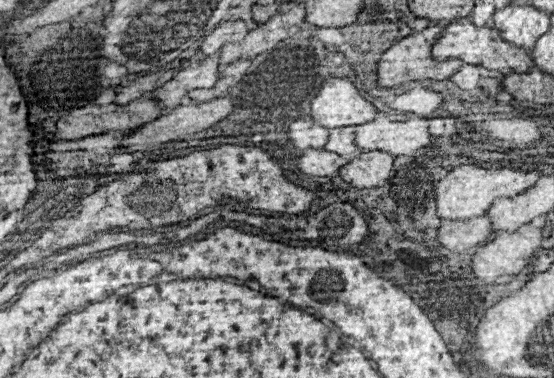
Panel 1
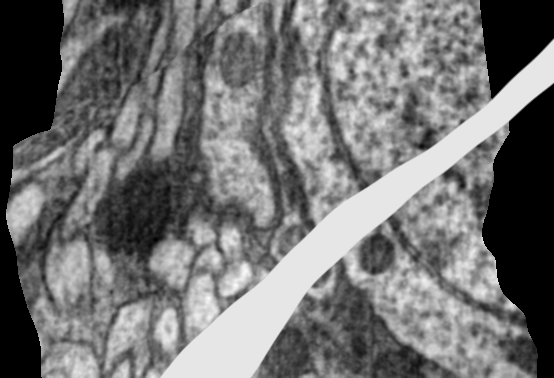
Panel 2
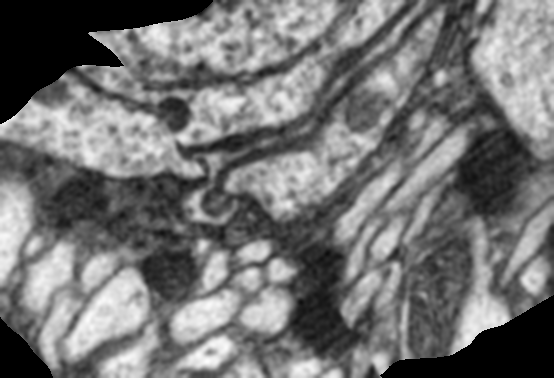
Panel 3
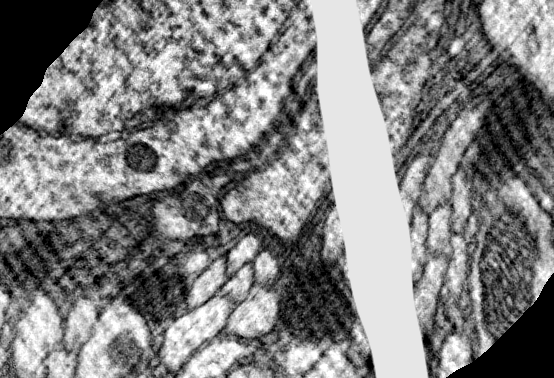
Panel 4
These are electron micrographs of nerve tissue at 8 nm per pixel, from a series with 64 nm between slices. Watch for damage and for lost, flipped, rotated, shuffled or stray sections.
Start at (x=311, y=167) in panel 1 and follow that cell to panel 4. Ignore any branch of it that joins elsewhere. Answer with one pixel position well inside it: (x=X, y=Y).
(x=244, y=252)

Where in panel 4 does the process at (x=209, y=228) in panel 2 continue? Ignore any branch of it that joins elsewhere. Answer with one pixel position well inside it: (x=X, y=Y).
(x=266, y=269)

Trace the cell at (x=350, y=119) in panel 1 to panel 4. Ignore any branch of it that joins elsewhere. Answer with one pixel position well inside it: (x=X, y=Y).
(x=254, y=316)

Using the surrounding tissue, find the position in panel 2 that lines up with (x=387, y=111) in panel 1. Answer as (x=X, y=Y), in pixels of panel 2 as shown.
(x=177, y=297)

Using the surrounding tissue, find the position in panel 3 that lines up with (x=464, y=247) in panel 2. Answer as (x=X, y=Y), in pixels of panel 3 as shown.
(x=124, y=42)

